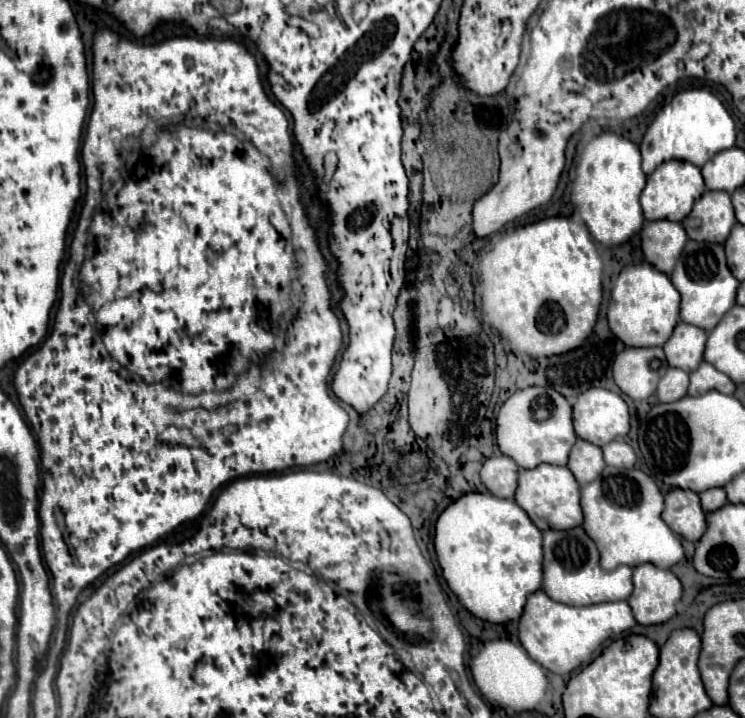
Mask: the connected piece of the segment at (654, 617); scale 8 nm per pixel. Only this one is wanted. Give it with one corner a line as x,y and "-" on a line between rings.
652,563
634,567
634,591
628,605
640,625
658,625
672,619
680,597
682,583
670,569
658,569

